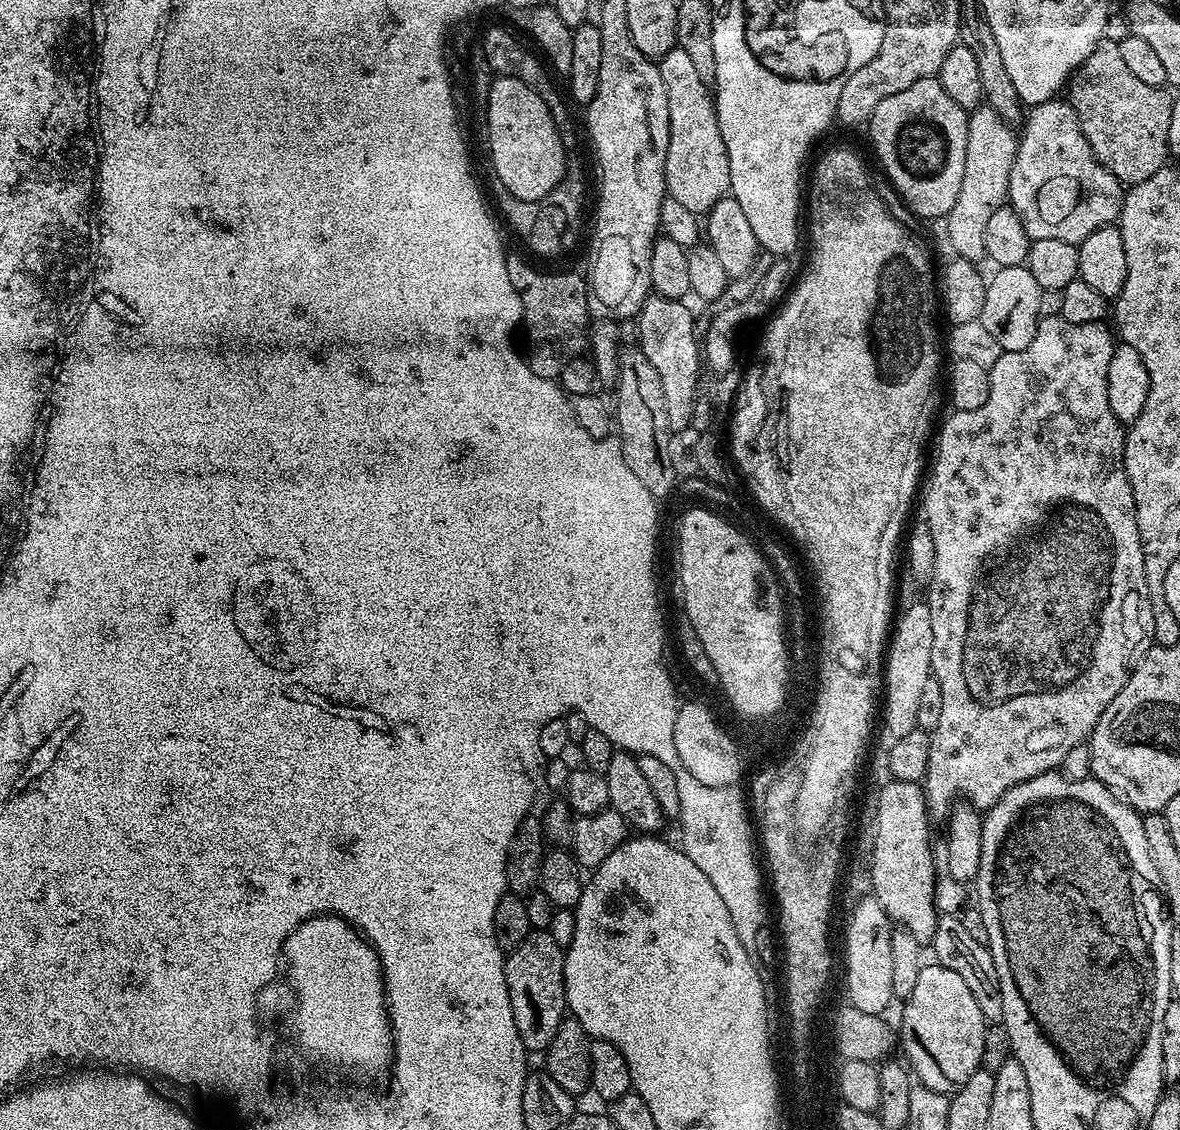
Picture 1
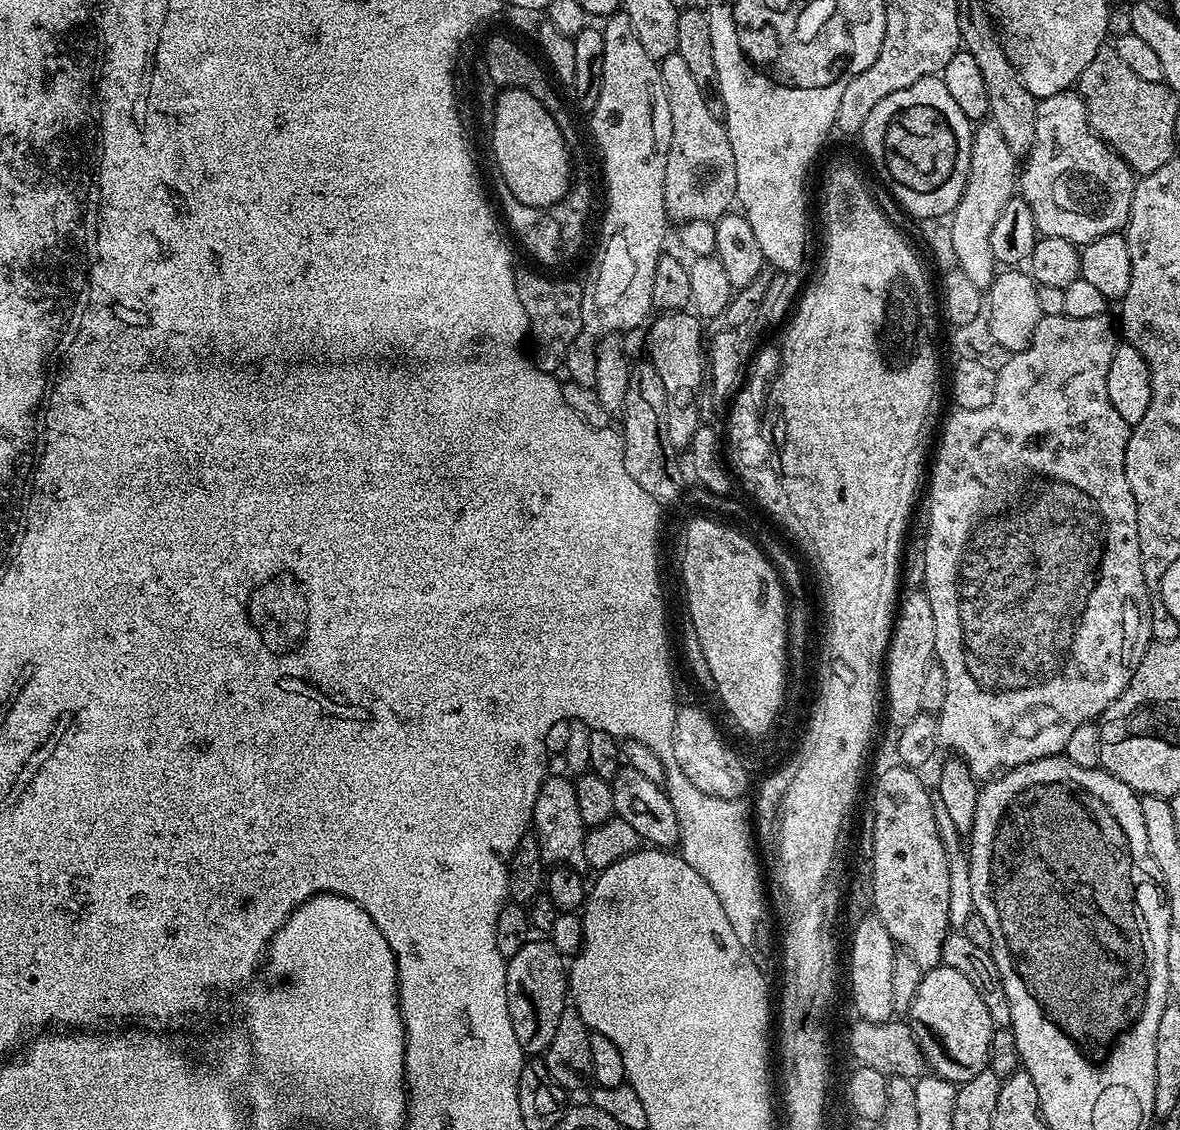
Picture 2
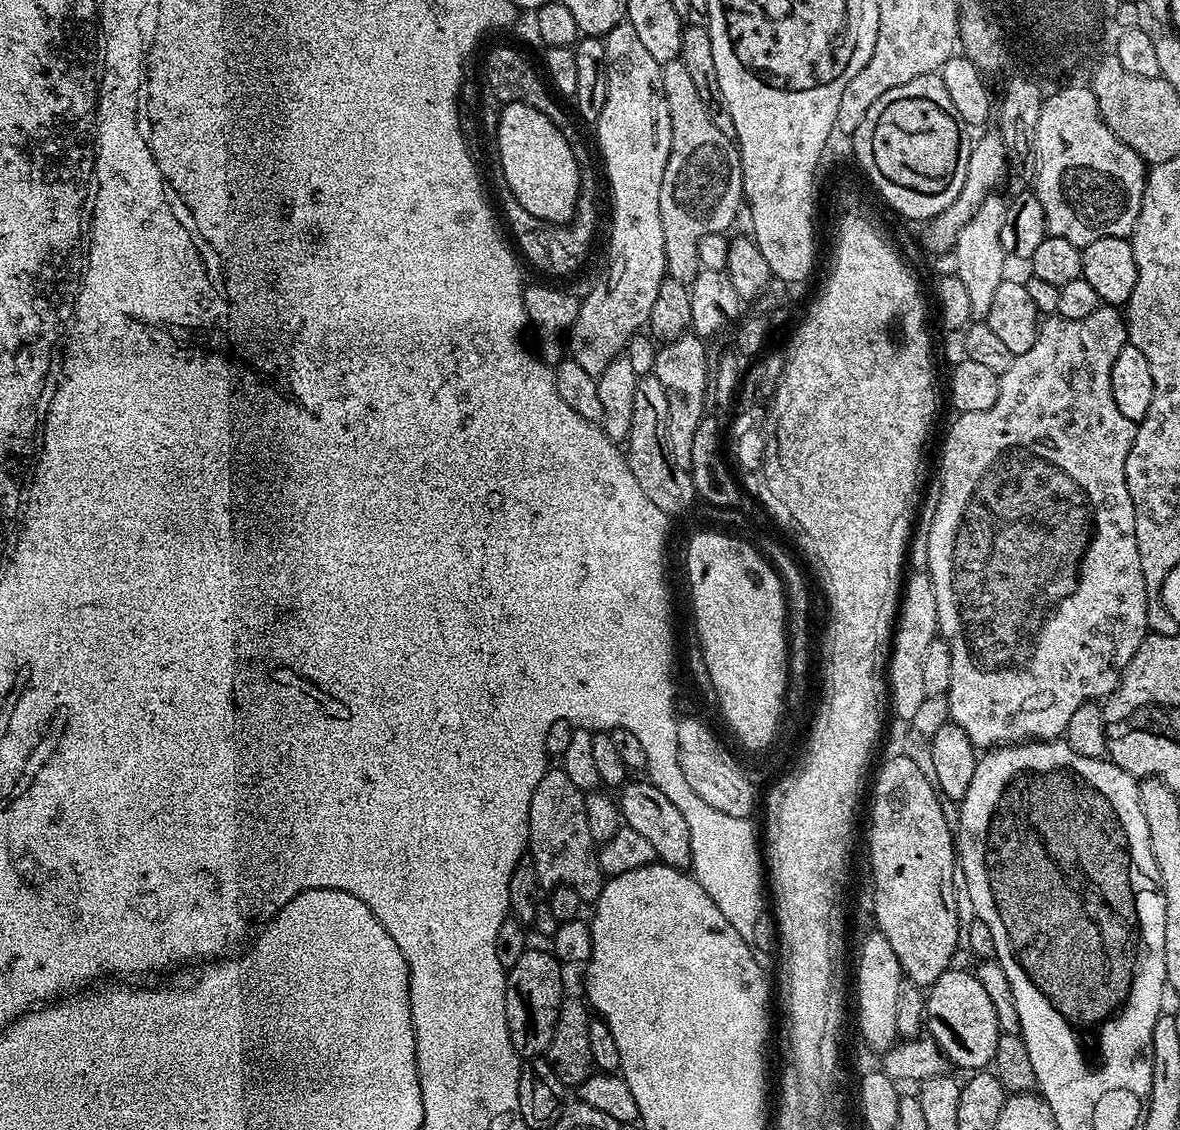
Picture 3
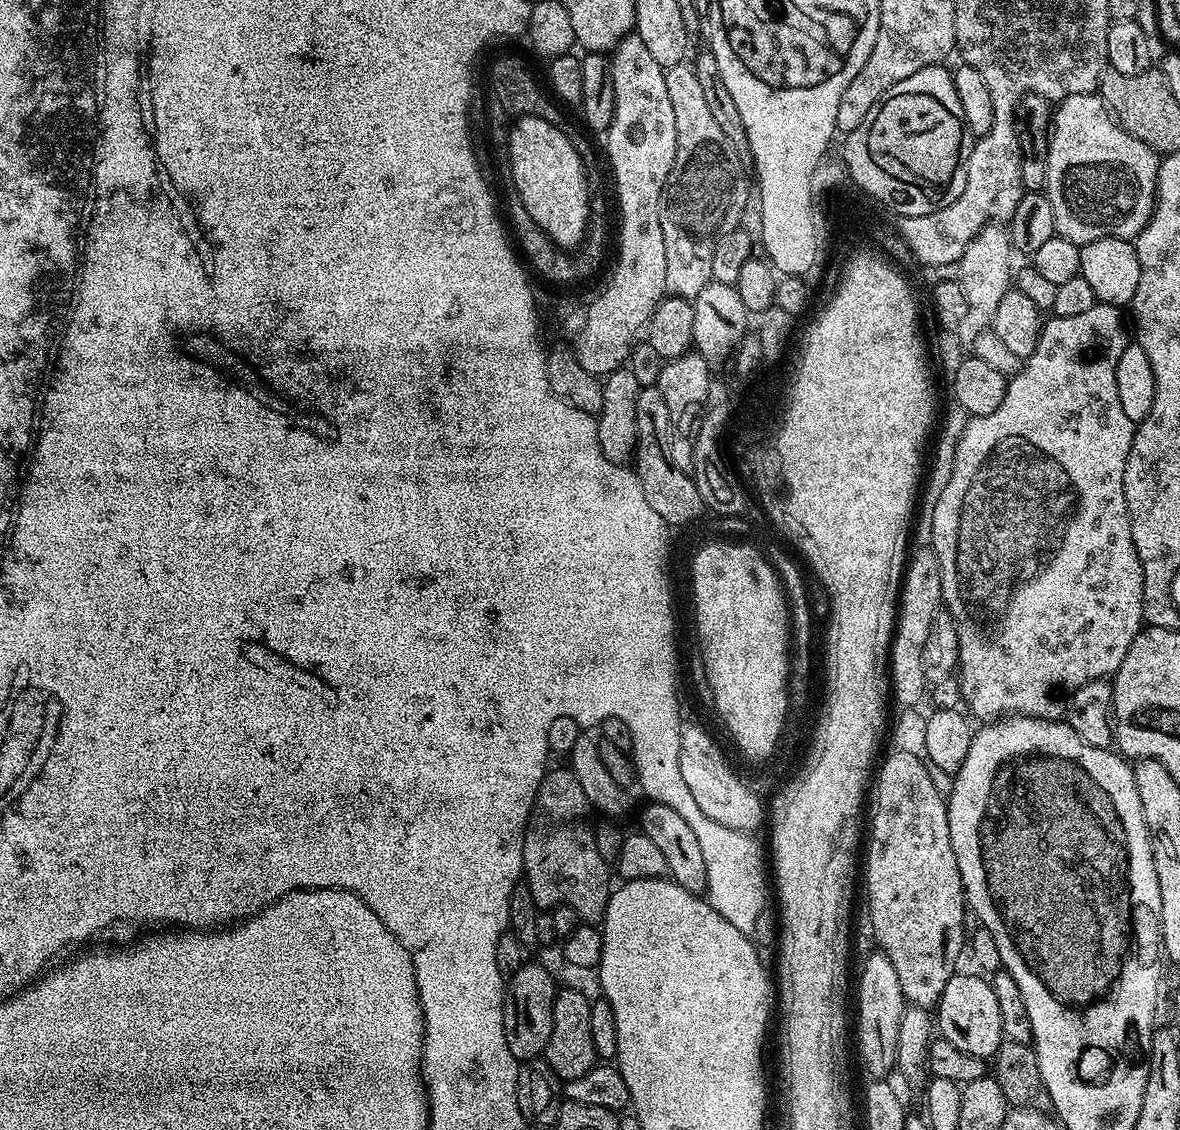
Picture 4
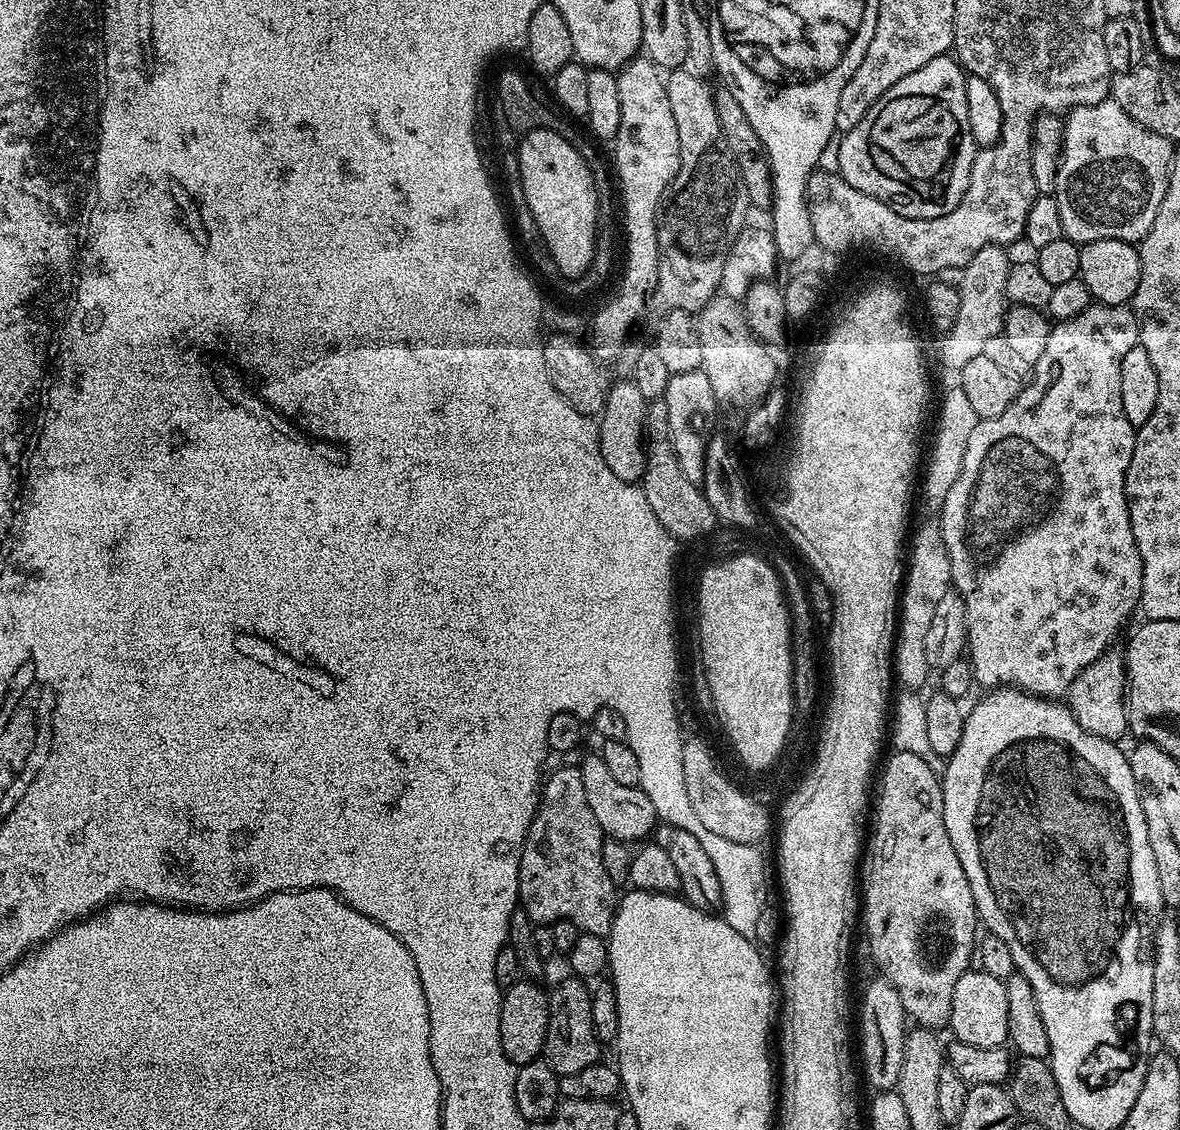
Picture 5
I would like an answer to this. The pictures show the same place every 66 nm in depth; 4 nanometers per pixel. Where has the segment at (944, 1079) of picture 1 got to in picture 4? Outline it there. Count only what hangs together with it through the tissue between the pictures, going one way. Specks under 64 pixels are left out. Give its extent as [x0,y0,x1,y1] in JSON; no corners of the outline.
[934,974,1005,1058]

